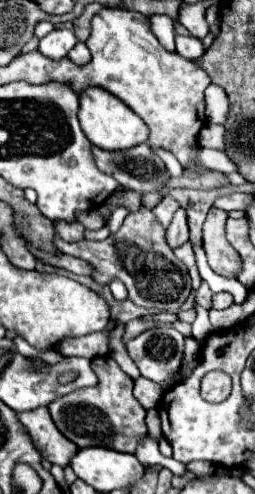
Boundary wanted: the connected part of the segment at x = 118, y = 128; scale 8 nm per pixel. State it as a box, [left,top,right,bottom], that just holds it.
[79,86,149,150]

